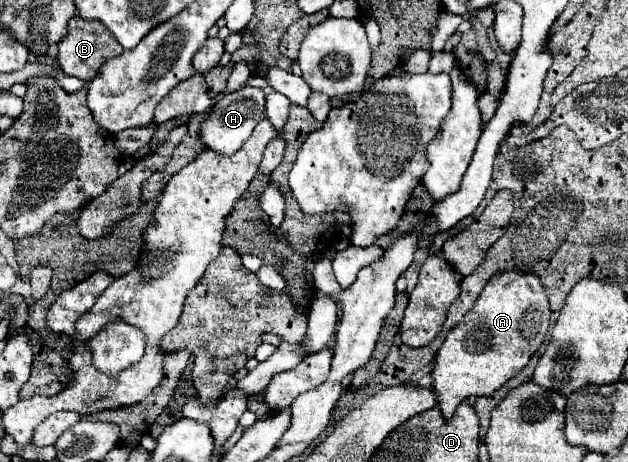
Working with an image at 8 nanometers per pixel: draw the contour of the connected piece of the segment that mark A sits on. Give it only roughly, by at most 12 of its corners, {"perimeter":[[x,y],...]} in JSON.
{"perimeter":[[494,275],[436,353],[446,419],[538,351],[550,323],[534,275]]}

